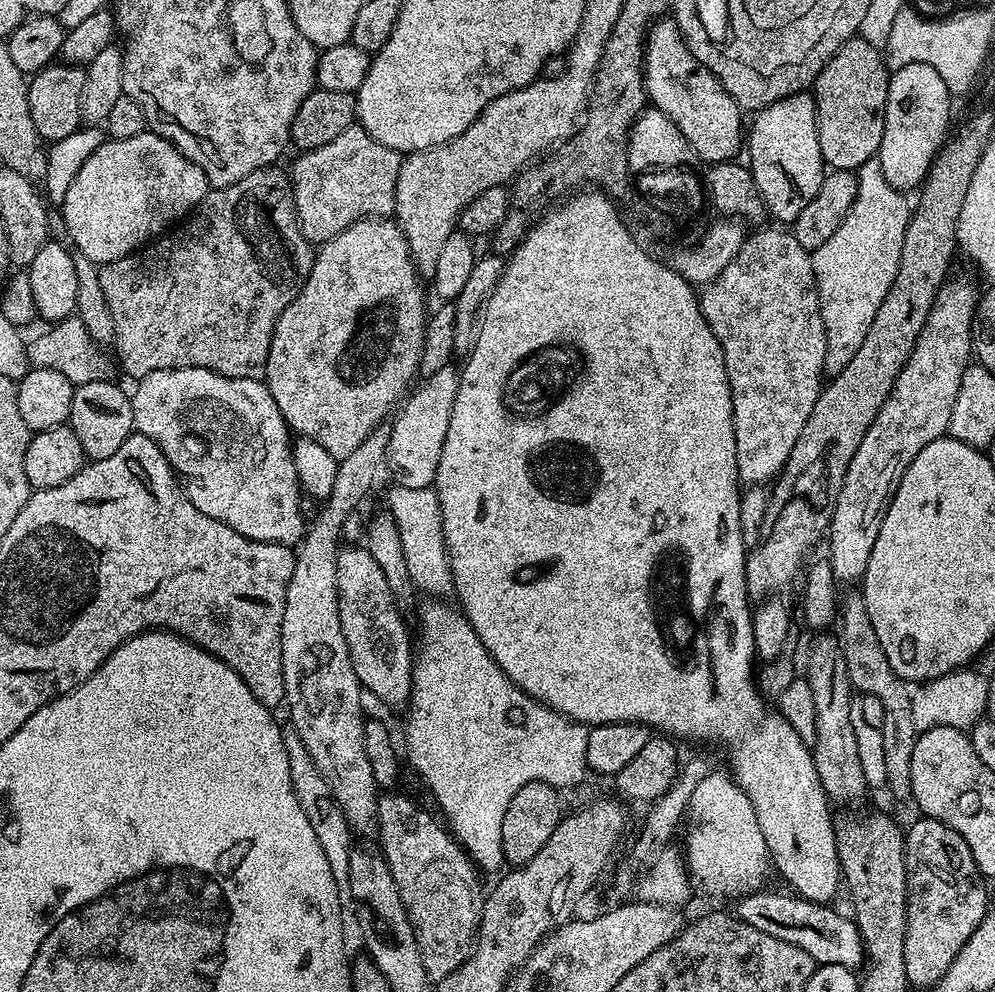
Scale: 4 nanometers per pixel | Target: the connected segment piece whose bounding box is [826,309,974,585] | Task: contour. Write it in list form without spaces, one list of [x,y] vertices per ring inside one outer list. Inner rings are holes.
[[[931,309],[902,374],[898,374],[886,402],[882,402],[878,418],[874,418],[870,430],[866,430],[862,446],[858,446],[854,458],[850,458],[846,478],[842,478],[842,490],[838,490],[838,502],[826,533],[826,559],[841,585],[855,580],[857,583],[863,577],[884,512],[910,462],[914,462],[930,442],[948,432],[964,371],[973,356],[972,323],[968,318],[936,318],[935,310]]]

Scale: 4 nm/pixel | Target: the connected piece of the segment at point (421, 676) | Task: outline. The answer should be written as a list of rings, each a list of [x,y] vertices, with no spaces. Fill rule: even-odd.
[[[428,604],[419,609],[418,617],[420,616],[420,644],[418,640],[418,647],[415,649],[414,652],[414,659],[412,661],[412,694],[408,697],[408,702],[406,705],[406,711],[408,711],[408,721],[404,724],[404,744],[406,747],[408,747],[408,756],[406,752],[406,760],[408,763],[408,760],[410,763],[412,763],[412,768],[414,771],[417,772],[418,775],[421,776],[422,779],[424,779],[424,784],[426,787],[429,788],[430,791],[432,791],[432,796],[434,799],[436,799],[436,804],[438,807],[441,808],[442,811],[444,811],[444,816],[446,819],[448,819],[448,822],[446,821],[447,827],[450,829],[450,832],[452,836],[456,838],[456,840],[459,841],[459,844],[461,847],[465,850],[465,852],[468,853],[468,855],[472,858],[473,861],[481,869],[484,868],[496,868],[499,866],[499,864],[502,864],[502,861],[504,860],[504,852],[500,848],[500,835],[502,834],[502,818],[506,814],[506,806],[510,806],[510,798],[514,798],[514,794],[516,793],[517,788],[521,788],[522,786],[526,786],[526,782],[530,782],[531,780],[541,780],[542,782],[546,782],[547,784],[555,786],[557,789],[565,790],[564,788],[568,788],[571,786],[571,784],[576,784],[579,782],[580,779],[583,778],[584,775],[589,775],[590,769],[588,767],[588,763],[586,762],[586,742],[588,741],[588,734],[589,729],[585,727],[585,725],[580,724],[576,720],[570,719],[568,716],[562,715],[560,712],[555,712],[553,708],[548,708],[548,716],[552,716],[552,720],[524,720],[524,714],[520,712],[520,695],[524,693],[522,689],[520,689],[519,686],[517,686],[513,680],[510,679],[508,675],[505,674],[503,670],[500,669],[498,666],[498,662],[494,662],[494,658],[490,655],[490,653],[486,650],[486,646],[482,646],[482,642],[478,638],[478,634],[474,634],[474,630],[469,626],[468,620],[465,618],[463,612],[457,610],[455,607],[452,608],[448,604]],[[492,724],[524,724],[524,736],[526,736],[526,744],[518,750],[518,752],[514,752],[514,754],[510,754],[510,758],[508,758],[508,776],[504,776],[504,784],[488,784],[488,780],[492,780],[492,776],[488,776],[488,772],[496,772],[496,744],[492,744]]]

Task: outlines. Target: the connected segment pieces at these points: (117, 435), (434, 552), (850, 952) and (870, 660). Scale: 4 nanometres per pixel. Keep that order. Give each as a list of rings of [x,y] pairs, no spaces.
[[[111,379],[95,380],[74,387],[74,402],[70,402],[67,425],[78,436],[89,461],[110,458],[110,454],[115,454],[118,446],[134,432],[131,395],[112,383]]]
[[[397,484],[390,487],[386,511],[394,518],[398,534],[402,538],[402,554],[406,554],[406,570],[410,570],[410,578],[421,593],[429,592],[432,596],[449,595],[452,592],[452,571],[448,561],[448,548],[444,545],[444,527],[442,526],[442,510],[436,497],[435,487],[407,489]]]
[[[751,891],[737,902],[734,914],[740,920],[757,927],[764,934],[773,935],[774,938],[798,946],[800,950],[806,951],[818,966],[842,966],[852,971],[863,967],[866,960],[864,943],[855,921],[849,915],[844,916],[832,910],[829,905],[804,900],[788,892],[778,894],[762,891]]]
[[[852,591],[856,592],[842,600],[842,613],[838,622],[842,632],[838,636],[840,652],[844,655],[846,674],[853,689],[860,694],[874,694],[874,698],[879,698],[886,710],[886,718],[882,718],[882,726],[879,728],[882,734],[882,754],[886,758],[886,788],[892,791],[894,799],[907,801],[912,794],[910,762],[914,758],[918,735],[911,710],[913,689],[898,674],[894,674],[894,666],[890,666],[890,658],[886,658],[886,650],[882,650],[882,642],[878,642],[874,622],[870,622],[870,614],[866,614],[863,591]]]

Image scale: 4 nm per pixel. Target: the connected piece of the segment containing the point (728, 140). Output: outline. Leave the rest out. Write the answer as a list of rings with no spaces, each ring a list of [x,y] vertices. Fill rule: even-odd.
[[[661,18],[648,30],[644,46],[644,86],[648,90],[651,107],[662,110],[678,130],[682,130],[693,153],[705,160],[705,165],[736,160],[742,152],[746,132],[740,129],[742,109],[726,94],[720,79],[694,54],[690,54],[682,30],[675,19]]]

